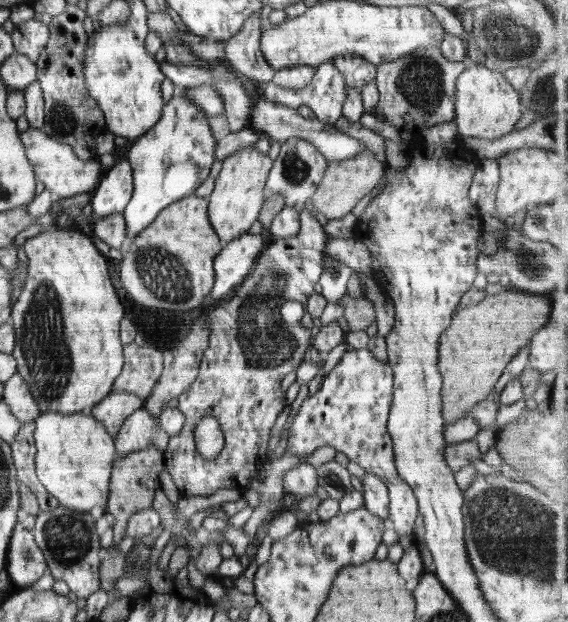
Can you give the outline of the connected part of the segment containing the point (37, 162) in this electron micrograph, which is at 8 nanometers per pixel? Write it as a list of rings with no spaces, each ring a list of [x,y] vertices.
[[[30,127],[20,132],[20,140],[24,145],[26,158],[32,163],[34,174],[55,198],[78,196],[95,190],[105,171],[95,158],[78,158],[69,144],[62,144],[50,138],[42,129]]]

